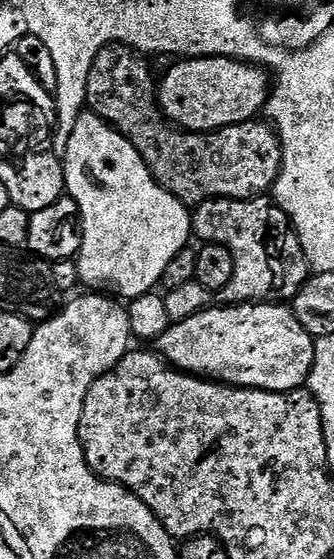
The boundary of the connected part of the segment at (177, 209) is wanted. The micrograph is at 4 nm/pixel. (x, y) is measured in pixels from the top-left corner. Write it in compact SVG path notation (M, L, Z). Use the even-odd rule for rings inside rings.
M89 112L78 117L72 136L68 136L62 167L66 177L66 194L76 200L84 228L84 240L76 259L81 285L122 300L133 300L151 293L161 283L168 263L191 241L193 219L189 207L159 185L144 164L143 157L120 131Z

